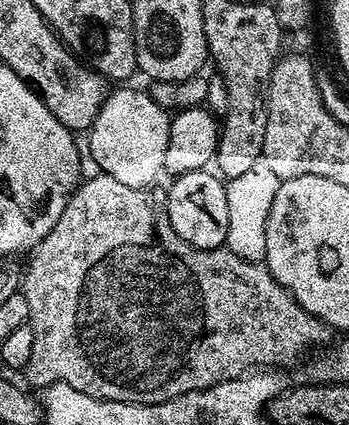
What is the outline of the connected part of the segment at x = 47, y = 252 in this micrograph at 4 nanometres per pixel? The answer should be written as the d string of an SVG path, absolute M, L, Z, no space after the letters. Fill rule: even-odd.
M105 174L83 179L70 195L68 206L64 206L64 214L60 214L56 226L52 226L52 230L48 230L46 237L29 253L30 265L26 268L26 277L21 277L20 291L24 298L28 298L28 323L32 330L32 358L28 358L24 369L27 380L25 383L31 389L41 390L50 384L64 382L72 386L72 390L80 390L80 394L88 394L92 398L137 404L162 404L180 394L211 388L221 380L235 380L259 366L290 364L304 348L310 348L313 344L325 345L331 339L329 336L332 332L328 325L299 306L293 294L280 286L280 282L276 282L265 263L240 258L225 246L200 250L184 242L184 238L180 238L176 230L172 230L165 207L159 201L157 204L150 194L147 189L132 189Z

